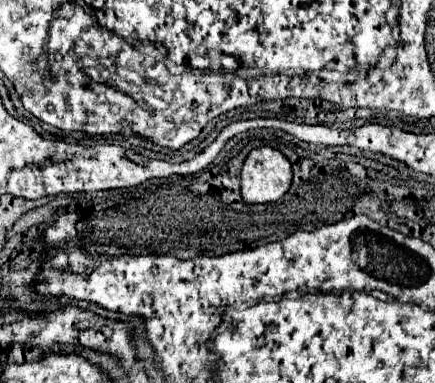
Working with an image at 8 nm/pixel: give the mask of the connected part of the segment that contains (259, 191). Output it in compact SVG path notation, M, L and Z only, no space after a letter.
M273 147L253 149L241 169L241 197L245 203L271 203L291 187L289 159Z

